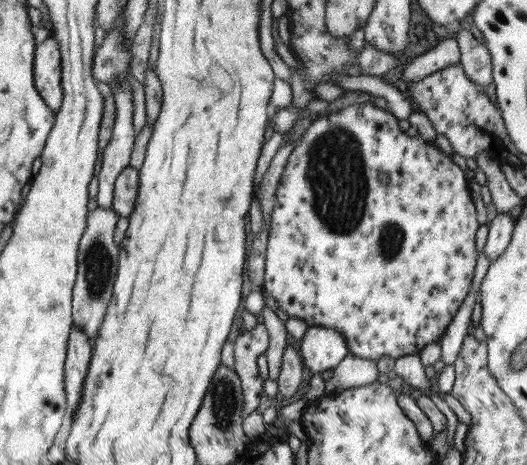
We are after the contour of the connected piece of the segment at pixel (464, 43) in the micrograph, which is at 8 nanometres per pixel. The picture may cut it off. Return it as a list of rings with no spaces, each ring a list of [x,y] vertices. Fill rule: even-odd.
[[[457,25],[456,44],[459,50],[459,62],[463,74],[471,80],[471,84],[486,90],[492,82],[492,68],[489,58],[489,50],[484,42],[479,42],[469,29]]]

